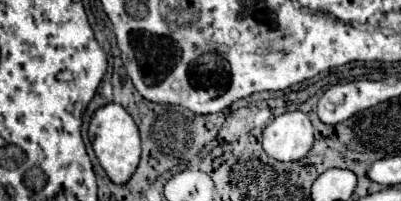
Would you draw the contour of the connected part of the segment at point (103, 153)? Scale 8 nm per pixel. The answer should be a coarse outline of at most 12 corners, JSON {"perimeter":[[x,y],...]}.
{"perimeter":[[120,104],[92,116],[88,138],[114,184],[140,162],[140,134]]}

